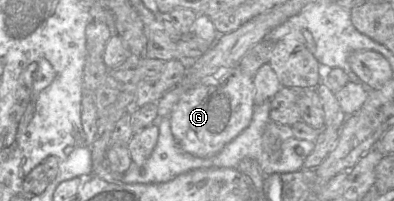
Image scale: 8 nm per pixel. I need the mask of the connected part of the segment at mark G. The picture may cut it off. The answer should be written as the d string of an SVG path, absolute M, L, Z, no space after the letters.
M239 65L221 71L209 84L186 92L170 116L172 134L186 153L206 158L215 155L237 137L252 120L255 86Z

